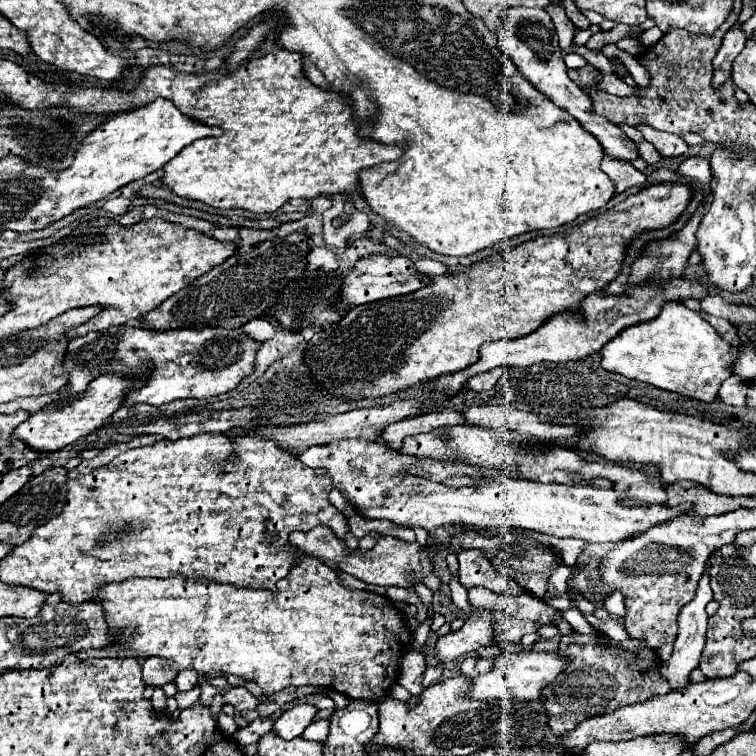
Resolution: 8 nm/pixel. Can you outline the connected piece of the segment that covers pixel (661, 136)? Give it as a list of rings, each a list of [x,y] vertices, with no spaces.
[[[639,124],[637,128],[645,136],[645,140],[651,142],[661,152],[661,156],[677,158],[677,156],[683,156],[689,150],[689,144],[681,136],[667,134],[667,132],[659,132],[659,130],[655,130],[651,126],[643,126],[643,124]]]

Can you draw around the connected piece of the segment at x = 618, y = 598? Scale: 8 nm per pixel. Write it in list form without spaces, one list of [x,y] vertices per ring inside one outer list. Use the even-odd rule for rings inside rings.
[[[617,590],[611,592],[611,596],[605,598],[603,606],[605,606],[605,610],[607,610],[609,614],[613,614],[613,616],[617,616],[617,618],[623,618],[625,612],[627,612],[627,608],[625,608],[625,596],[623,596],[621,592],[617,592]]]

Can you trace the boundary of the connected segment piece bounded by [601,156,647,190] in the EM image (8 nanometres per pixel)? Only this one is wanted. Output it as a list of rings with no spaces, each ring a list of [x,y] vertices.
[[[609,156],[603,158],[601,162],[601,170],[605,174],[611,176],[613,184],[615,184],[615,190],[629,190],[633,186],[641,186],[647,176],[639,170],[635,170],[629,162],[621,162],[621,160],[613,160]]]

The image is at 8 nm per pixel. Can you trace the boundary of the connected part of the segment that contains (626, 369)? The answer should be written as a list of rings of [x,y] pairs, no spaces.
[[[667,302],[657,318],[619,332],[619,336],[603,348],[601,366],[661,390],[701,402],[715,402],[721,382],[731,376],[737,354],[739,348],[731,346],[701,312],[689,310],[683,302]]]

